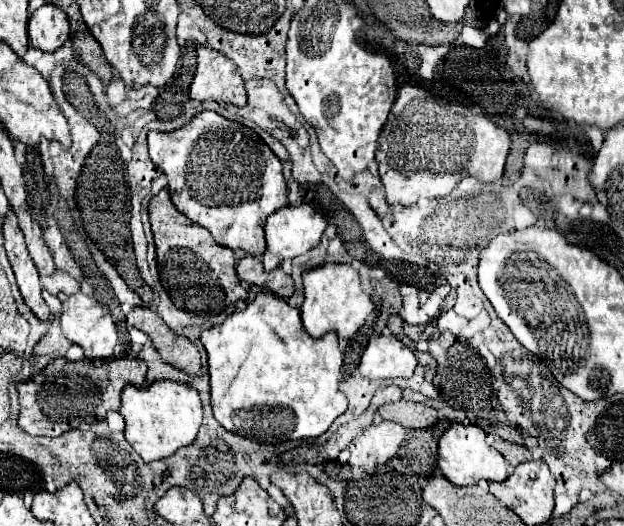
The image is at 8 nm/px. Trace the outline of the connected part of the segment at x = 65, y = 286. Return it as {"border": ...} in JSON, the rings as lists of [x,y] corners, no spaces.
{"border":[[[55,269],[53,275],[43,277],[41,283],[43,283],[43,287],[49,293],[65,293],[65,295],[71,295],[71,293],[77,293],[79,291],[79,281],[75,281],[71,275],[67,275],[61,269]]]}

